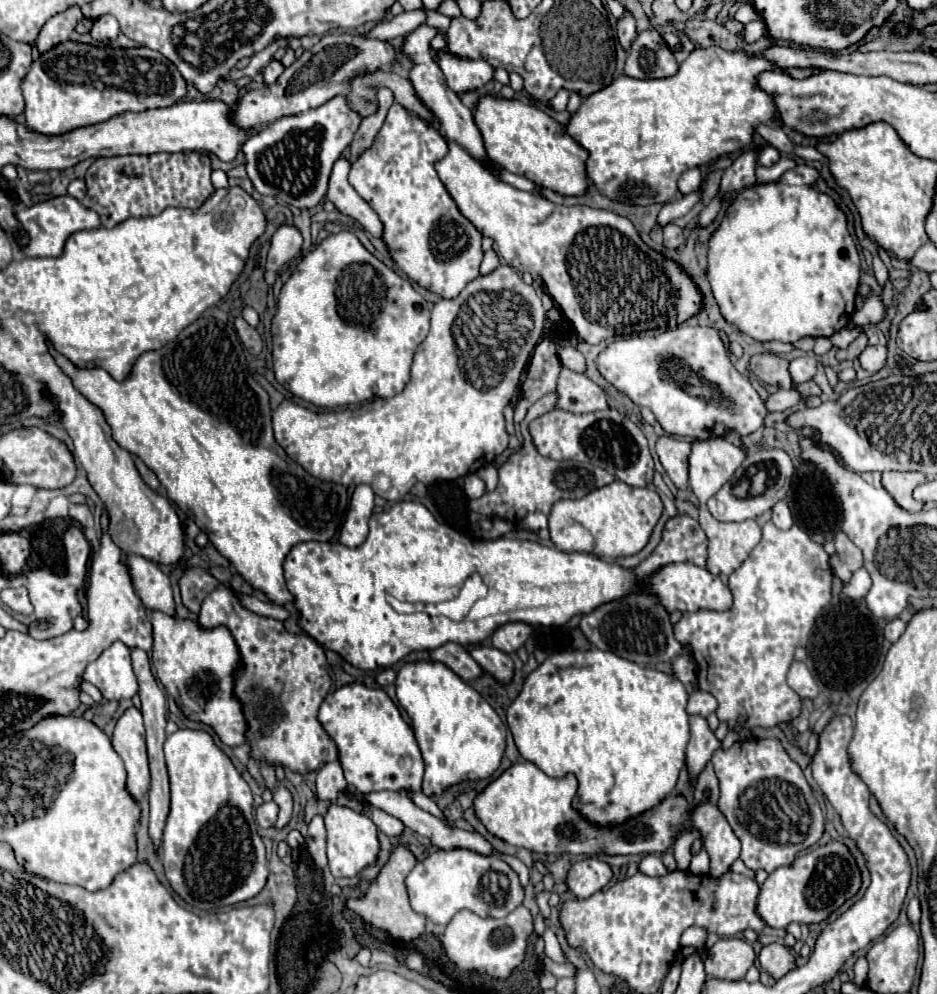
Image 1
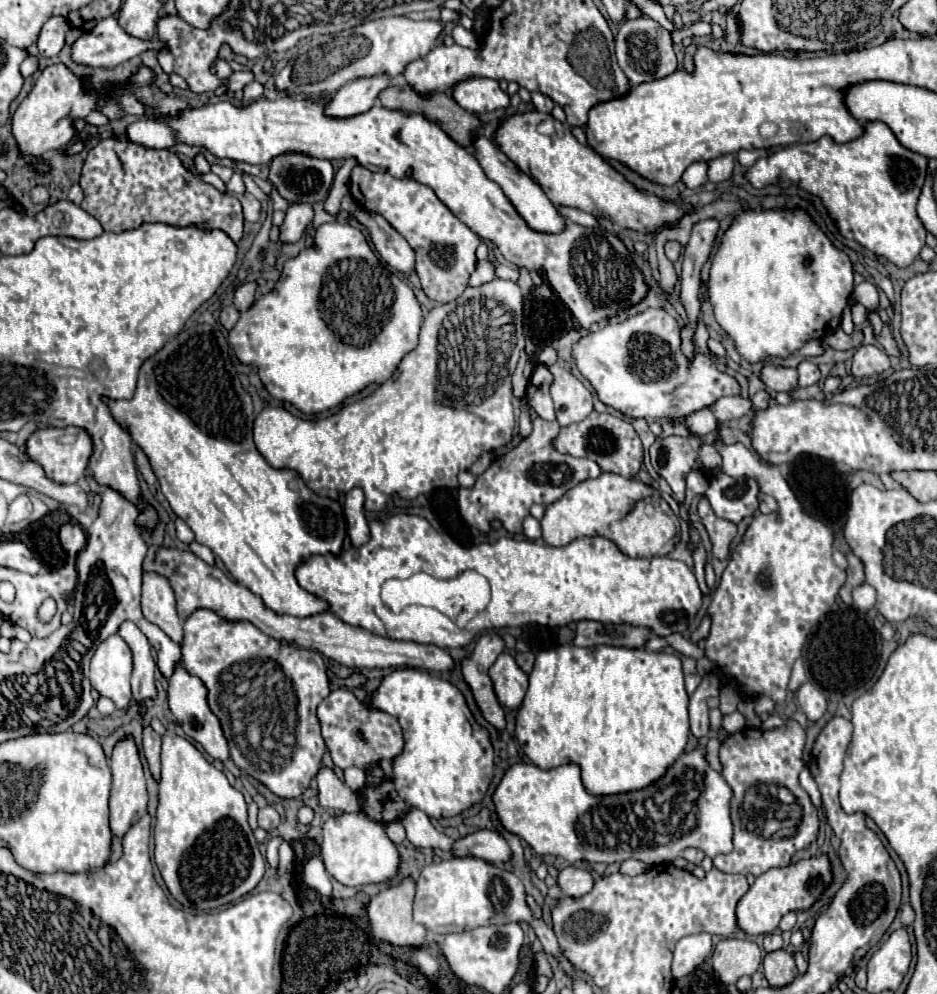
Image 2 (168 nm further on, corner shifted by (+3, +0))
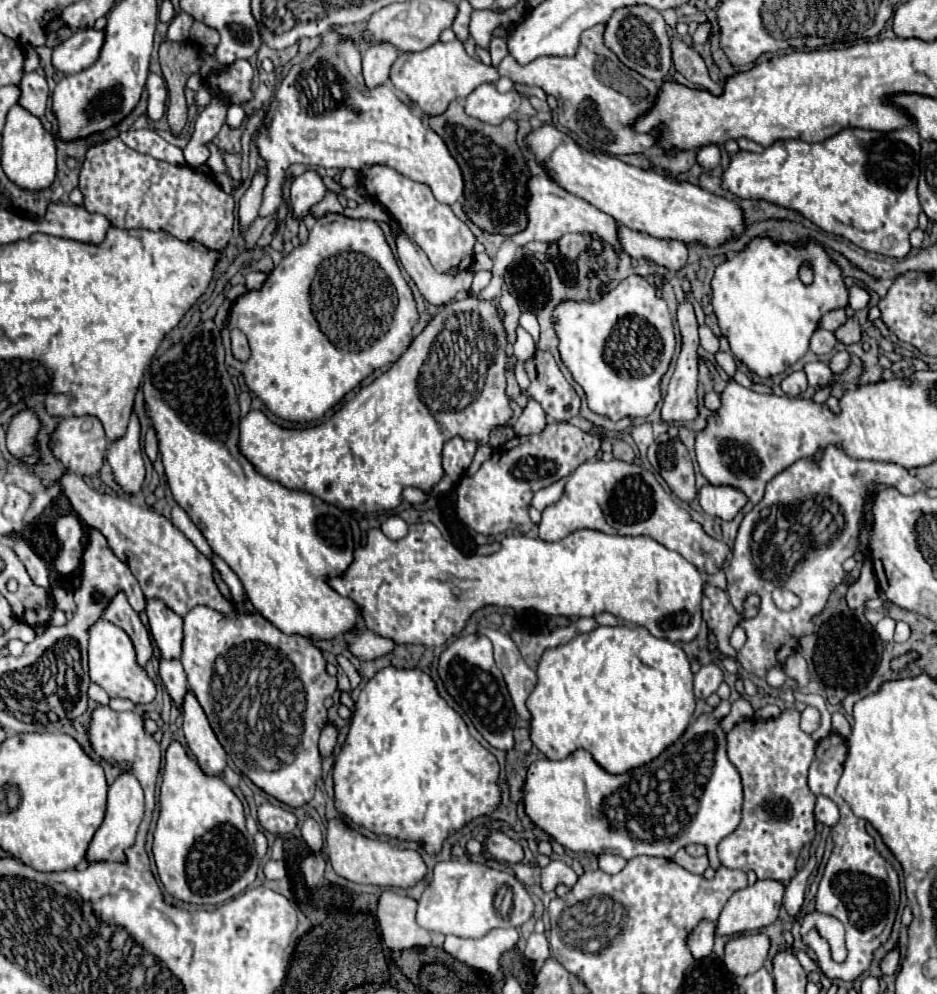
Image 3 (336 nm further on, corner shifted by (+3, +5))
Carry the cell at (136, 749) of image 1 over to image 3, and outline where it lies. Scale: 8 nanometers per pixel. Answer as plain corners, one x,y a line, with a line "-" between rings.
122,771
108,789
106,819
100,825
100,829
96,831
86,857
92,861
120,861
120,859
124,859
124,849
128,849
134,843
136,829
138,829
142,817
144,817
144,791
142,791
138,779
130,771

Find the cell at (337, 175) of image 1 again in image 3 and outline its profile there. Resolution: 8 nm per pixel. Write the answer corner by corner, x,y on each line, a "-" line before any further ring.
396,233
396,251
402,267
412,277
420,293
432,305
446,305
450,303
460,291
470,289
472,271
462,271
458,275
440,275
430,265
424,251
404,233

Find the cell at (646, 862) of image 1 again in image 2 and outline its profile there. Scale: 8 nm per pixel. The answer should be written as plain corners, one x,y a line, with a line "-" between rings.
626,860
620,864
620,872
626,874
626,876
638,876
638,874
644,874
650,866
644,864
644,862
638,862
638,860

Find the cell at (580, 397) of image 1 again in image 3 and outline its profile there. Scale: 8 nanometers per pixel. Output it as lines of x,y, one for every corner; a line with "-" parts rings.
536,349
534,357
530,361
526,361
526,373
530,377
530,387
526,389
526,397
536,399
554,421
570,421
572,417
576,417
580,413
580,397
574,391
574,387
564,379
562,371
558,369
558,365
550,353

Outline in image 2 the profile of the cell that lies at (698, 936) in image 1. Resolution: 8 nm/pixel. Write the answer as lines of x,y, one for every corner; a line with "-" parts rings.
692,934
682,938
674,950
672,974
674,978
682,978
690,974
698,964
702,964
712,954
712,936
710,934

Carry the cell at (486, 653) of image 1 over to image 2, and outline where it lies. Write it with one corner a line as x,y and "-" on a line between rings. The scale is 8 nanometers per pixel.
502,652
498,656
498,660
490,668
490,678
494,682
494,690
496,690
498,700
506,708
518,710
524,700
524,694
528,690
528,676
514,662
512,654

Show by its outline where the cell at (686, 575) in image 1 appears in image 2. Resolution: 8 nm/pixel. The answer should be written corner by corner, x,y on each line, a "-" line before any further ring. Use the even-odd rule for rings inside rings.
396,514
396,516
392,516
392,518
384,520
384,522
370,522
370,532
372,532
370,542
364,544
364,546
344,550
340,556
326,554
326,556
312,556
312,558
308,558
304,564
298,566
296,578
298,578
298,584
300,584
304,590
308,590
308,592
320,596
322,600
326,600
326,602
330,604
330,610
332,610
336,616
340,616
344,622
348,622
348,624
352,624
352,626
366,628
366,630
370,630
370,632
374,632
374,634
380,634
380,636
394,638
394,640
412,640
412,642
418,642
418,644
434,644
434,646
438,646
438,648
446,648
446,650
448,650
448,648
466,646
468,642
472,642
472,640
474,640
482,630
486,630
486,628
504,628
504,626
522,626
522,624
566,626
566,624
570,624
570,622
580,622
580,620
596,620
596,622
606,622
606,624
632,624
632,626
648,628
648,630
652,630
656,636
670,636
670,634
676,634
676,632
686,632
686,630
690,630
690,628
692,628
692,622
694,622
694,618
696,618
696,614
698,614
698,610
702,608
702,598
704,598
704,596
702,596
702,592
700,592
700,588
698,588
698,582
696,582
694,572
692,572
684,562
672,560
672,558
668,558
668,556
664,556
664,558
660,558
660,556
654,556
654,558
630,558
630,556
622,554
620,548
618,548
612,540
608,540
608,538
604,538
604,536
584,536
584,538
578,538
578,540
574,540
574,542
562,546
562,548
552,548
552,546
548,546
548,544
540,544
540,542
532,542
532,540
516,540
516,538
512,538
512,536
504,536
504,538
500,538
500,540
494,542
494,544
480,544
480,546
464,548
464,546
456,544
448,534
436,532
436,530
430,526
428,520
424,520
424,518
420,518
420,516
408,516
408,514
-
422,570
424,570
426,574
432,574
434,578
454,578
454,576
458,576
458,574
464,572
464,570
474,570
474,572
482,574
484,578
490,578
492,600
490,600
490,604
486,606
488,610
484,610
484,612
480,612
476,618
472,618
472,620
468,622
466,628
458,628
450,618
446,618
444,614
440,614
440,612
436,612
436,610
404,610
404,612
394,614
390,608
386,608
386,604
380,600
380,586
382,586
388,578
394,578
396,574
416,574
416,572
422,572

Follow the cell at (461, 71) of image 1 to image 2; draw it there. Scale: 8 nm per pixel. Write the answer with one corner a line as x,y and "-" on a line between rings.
472,78
454,86
452,98
472,114
484,114
510,106
510,96
500,90
496,80

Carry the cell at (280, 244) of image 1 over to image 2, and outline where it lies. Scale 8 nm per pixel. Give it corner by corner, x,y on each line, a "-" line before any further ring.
290,204
286,210
286,218
280,226
280,240
282,242
300,240
304,228
312,222
312,218
314,218
312,204

